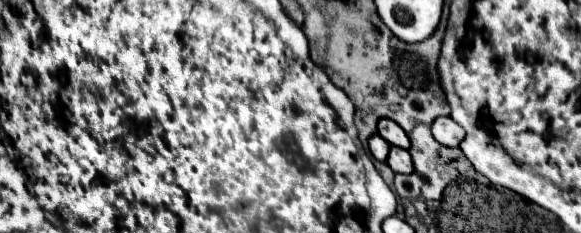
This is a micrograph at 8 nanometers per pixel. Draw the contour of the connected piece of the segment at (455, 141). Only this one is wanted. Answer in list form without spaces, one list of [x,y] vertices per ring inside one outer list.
[[[440,116],[432,122],[430,126],[432,136],[436,142],[440,142],[442,146],[458,146],[464,138],[464,130],[448,116]]]

